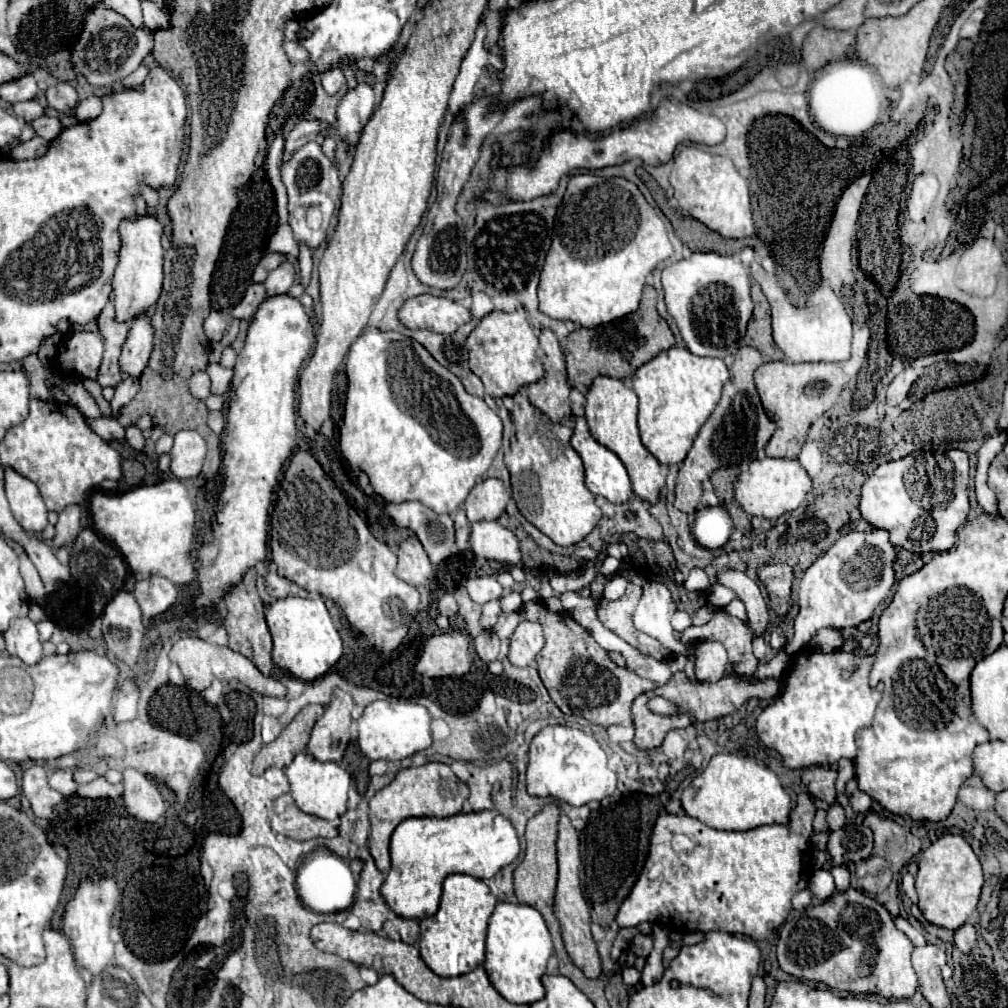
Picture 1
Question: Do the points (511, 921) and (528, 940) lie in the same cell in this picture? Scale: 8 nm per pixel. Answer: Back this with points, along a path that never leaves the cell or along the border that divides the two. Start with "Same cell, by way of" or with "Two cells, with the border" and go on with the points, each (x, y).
Same cell, by way of (518, 933)

